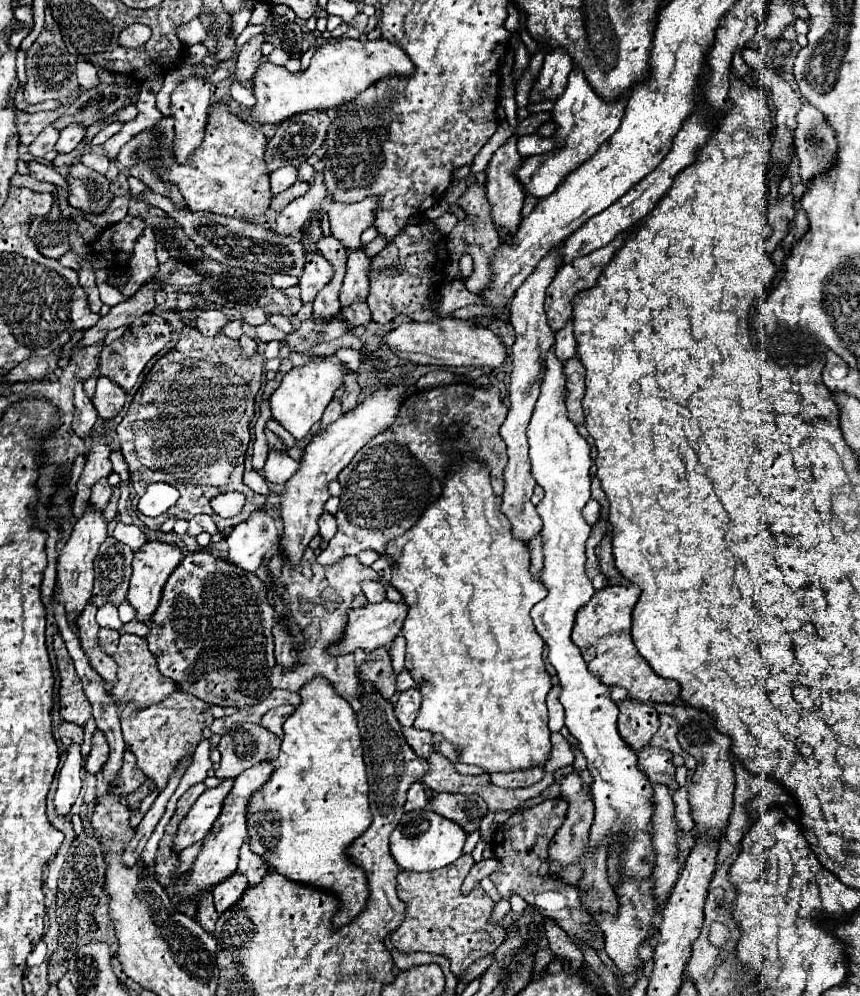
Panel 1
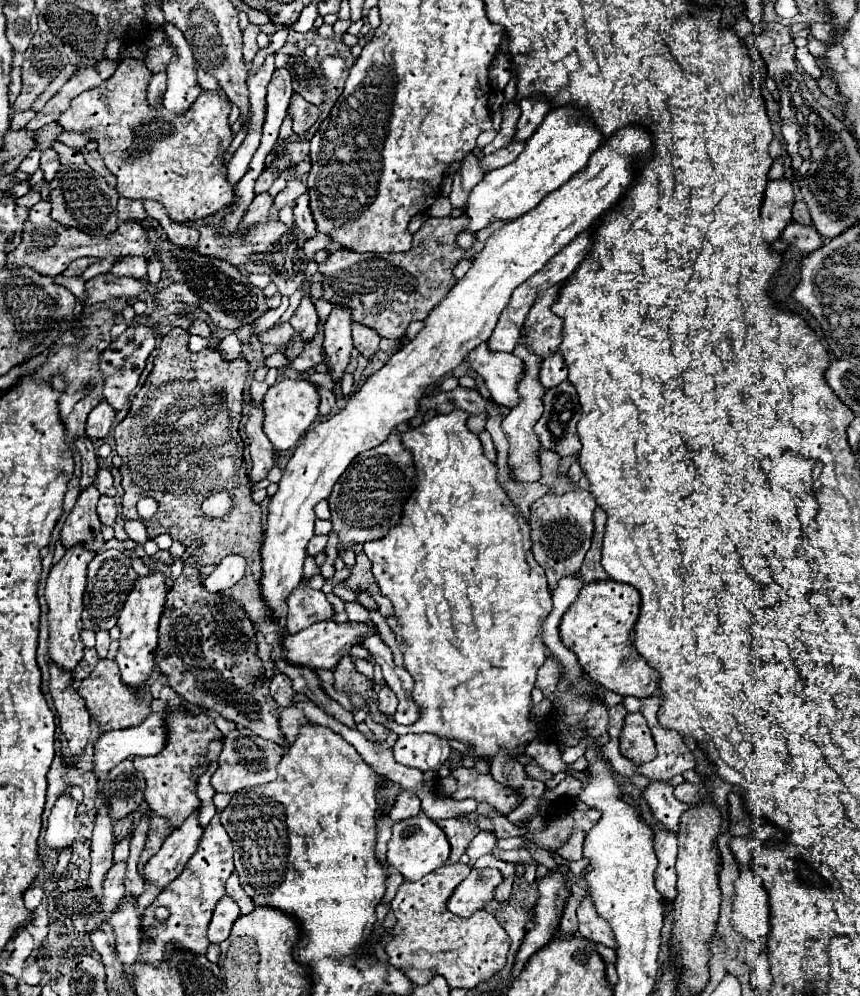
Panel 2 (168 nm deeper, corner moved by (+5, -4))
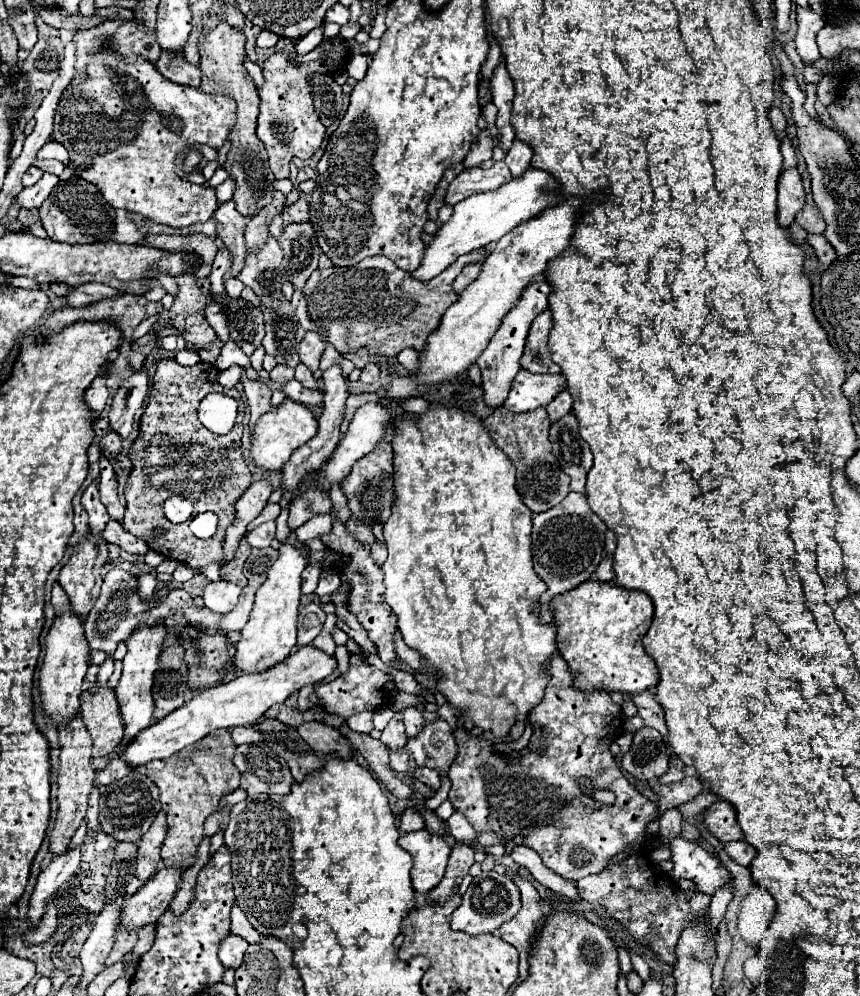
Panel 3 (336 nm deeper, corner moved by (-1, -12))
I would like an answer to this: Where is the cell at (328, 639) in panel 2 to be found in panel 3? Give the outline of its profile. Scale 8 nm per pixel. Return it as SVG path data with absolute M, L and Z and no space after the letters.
M300 646L298 650L288 656L288 660L276 664L276 668L270 668L262 674L252 676L238 676L236 680L228 684L218 684L206 690L198 690L194 698L184 704L184 708L178 708L176 712L168 714L160 724L148 726L140 736L124 748L120 758L124 758L130 766L144 766L154 758L168 758L182 748L202 740L210 732L218 728L236 728L236 726L248 726L250 722L258 720L270 706L284 702L290 694L298 692L302 686L316 684L330 676L336 670L336 658L328 656L326 652L314 648L314 646Z

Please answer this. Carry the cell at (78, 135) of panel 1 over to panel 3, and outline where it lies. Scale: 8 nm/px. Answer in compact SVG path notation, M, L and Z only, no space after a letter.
M44 174L34 186L24 188L24 190L16 196L18 206L24 208L24 210L38 208L38 206L48 198L48 194L52 192L52 188L54 188L56 182L58 182L58 176L54 176L54 174Z

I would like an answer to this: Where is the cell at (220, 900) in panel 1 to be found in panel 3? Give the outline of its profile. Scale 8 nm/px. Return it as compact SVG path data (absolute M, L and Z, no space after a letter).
M230 934L224 944L220 946L220 962L224 968L240 968L244 964L244 954L246 954L246 948L248 948L248 942L246 940L240 940L240 936L236 934Z

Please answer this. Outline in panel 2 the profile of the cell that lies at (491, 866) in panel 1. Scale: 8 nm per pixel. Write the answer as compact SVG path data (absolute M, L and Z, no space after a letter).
M472 868L466 880L458 884L448 900L448 910L458 916L472 916L478 908L484 908L488 900L494 898L492 890L502 882L502 874L496 868Z

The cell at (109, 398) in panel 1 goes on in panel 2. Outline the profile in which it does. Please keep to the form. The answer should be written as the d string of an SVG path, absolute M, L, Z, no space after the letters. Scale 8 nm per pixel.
M102 400L90 414L88 414L88 420L86 420L86 434L90 438L104 438L108 432L110 432L110 426L116 418L116 410L106 402Z

